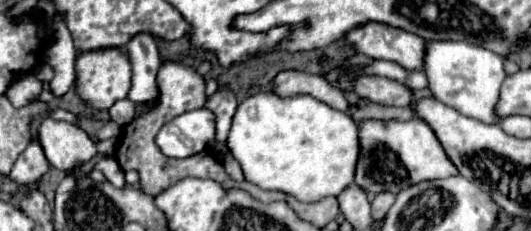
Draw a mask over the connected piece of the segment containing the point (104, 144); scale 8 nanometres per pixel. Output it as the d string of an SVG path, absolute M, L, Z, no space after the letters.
M46 117L42 121L38 135L48 163L66 173L82 167L98 153L112 155L116 151L114 139L100 141L88 135L82 127L66 121L56 121L52 117Z

